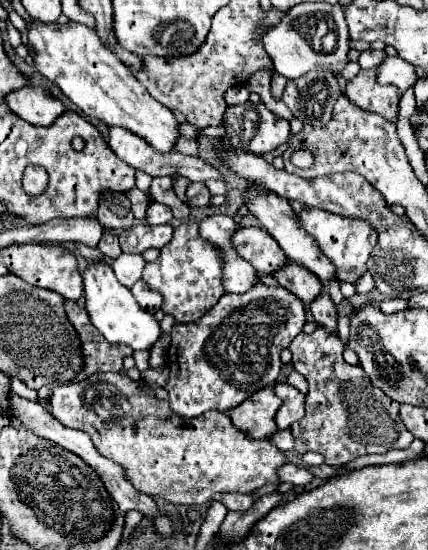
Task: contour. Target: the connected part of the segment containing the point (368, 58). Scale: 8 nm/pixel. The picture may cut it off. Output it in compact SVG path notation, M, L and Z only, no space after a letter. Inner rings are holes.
M368 49L368 51L362 51L360 53L360 59L358 61L360 61L362 67L368 67L370 69L370 67L376 67L384 57L386 57L384 51L372 51L372 49Z

